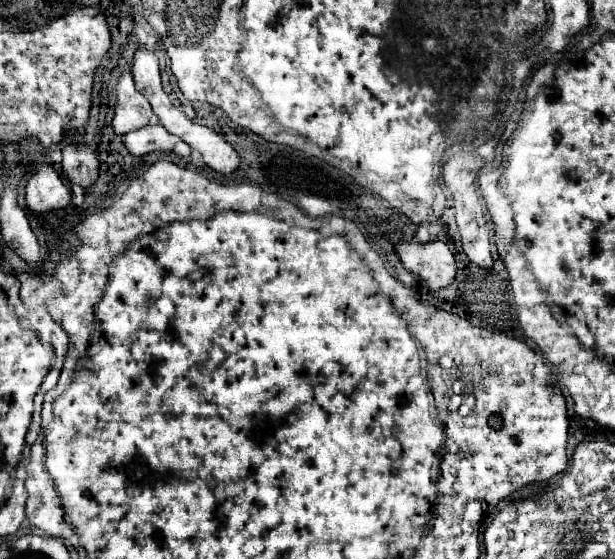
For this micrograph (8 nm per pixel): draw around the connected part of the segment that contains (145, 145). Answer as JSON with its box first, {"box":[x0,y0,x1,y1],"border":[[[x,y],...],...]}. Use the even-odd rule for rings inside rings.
{"box":[123,120,191,156],"border":[[[153,120],[151,124],[147,124],[139,130],[127,132],[123,136],[123,144],[135,156],[157,152],[157,150],[169,150],[169,152],[175,152],[181,156],[189,156],[189,152],[191,152],[191,148],[183,140],[169,134],[157,120]]]}

